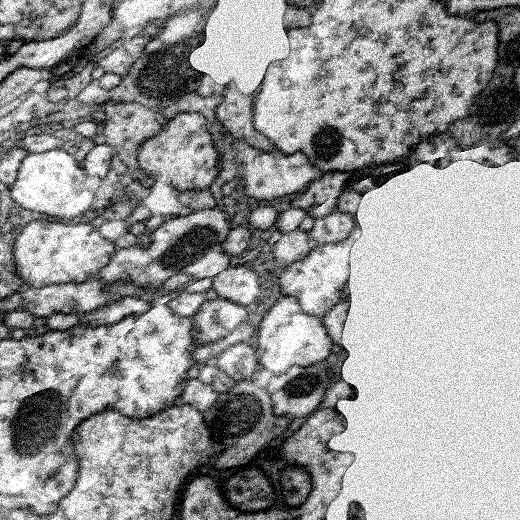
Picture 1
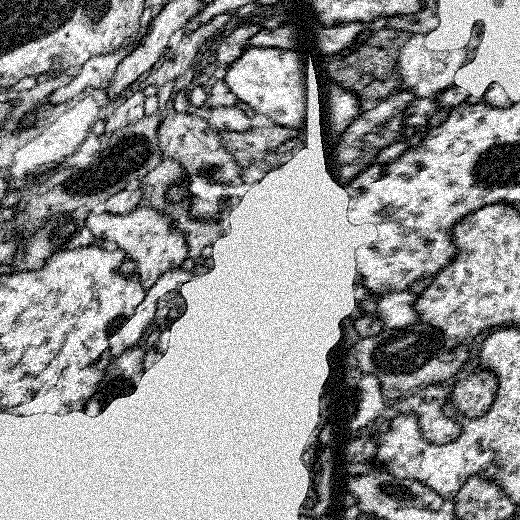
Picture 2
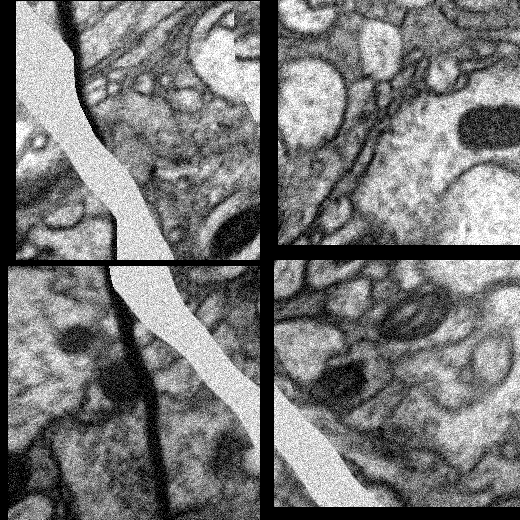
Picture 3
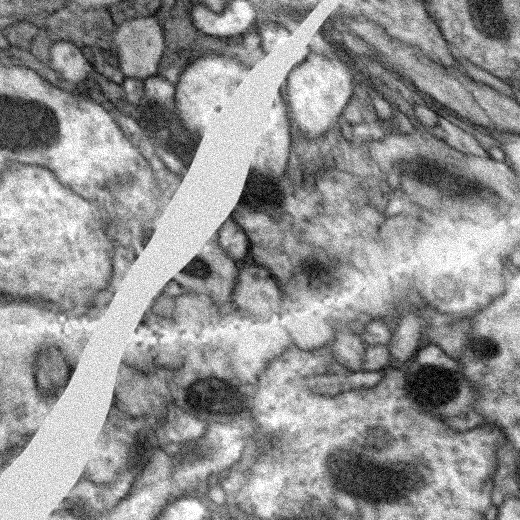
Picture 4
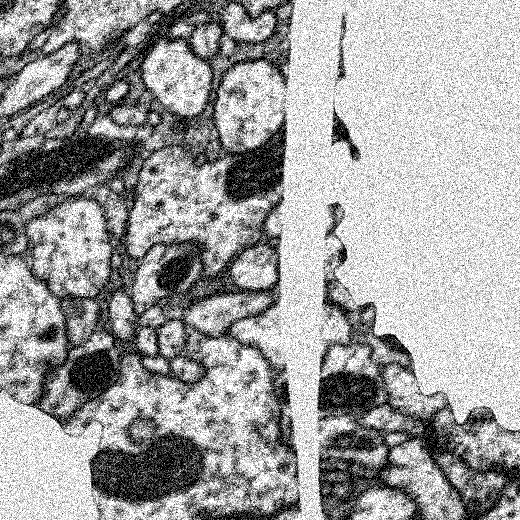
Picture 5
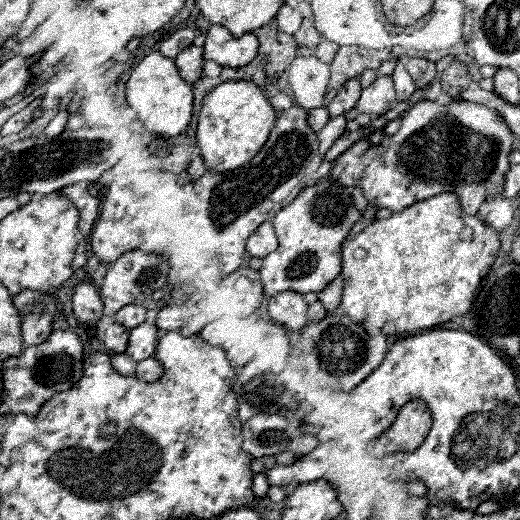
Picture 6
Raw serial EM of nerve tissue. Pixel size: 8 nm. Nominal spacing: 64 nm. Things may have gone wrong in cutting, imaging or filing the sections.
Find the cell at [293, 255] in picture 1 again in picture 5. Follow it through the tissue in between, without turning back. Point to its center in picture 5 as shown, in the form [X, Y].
[171, 336]

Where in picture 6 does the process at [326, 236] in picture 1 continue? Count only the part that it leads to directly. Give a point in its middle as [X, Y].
[115, 337]

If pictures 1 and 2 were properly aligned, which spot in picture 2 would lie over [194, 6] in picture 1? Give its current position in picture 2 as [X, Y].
[61, 160]

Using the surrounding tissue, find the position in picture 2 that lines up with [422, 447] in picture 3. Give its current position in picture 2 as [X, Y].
[409, 478]

